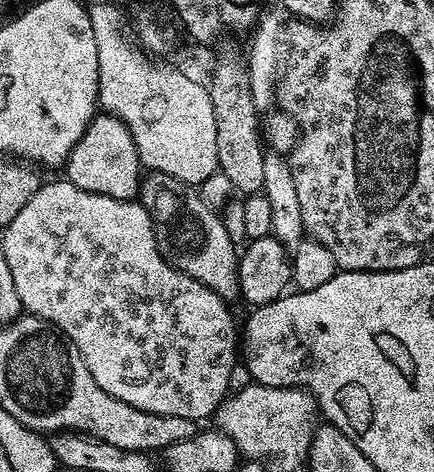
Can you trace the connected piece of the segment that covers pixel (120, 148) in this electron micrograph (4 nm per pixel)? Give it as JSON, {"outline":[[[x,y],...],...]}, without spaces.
{"outline":[[[95,114],[88,129],[76,141],[72,153],[64,164],[65,182],[76,185],[88,193],[100,193],[113,199],[134,199],[139,194],[144,178],[144,166],[138,159],[137,147],[133,143],[128,125],[115,115]]]}

